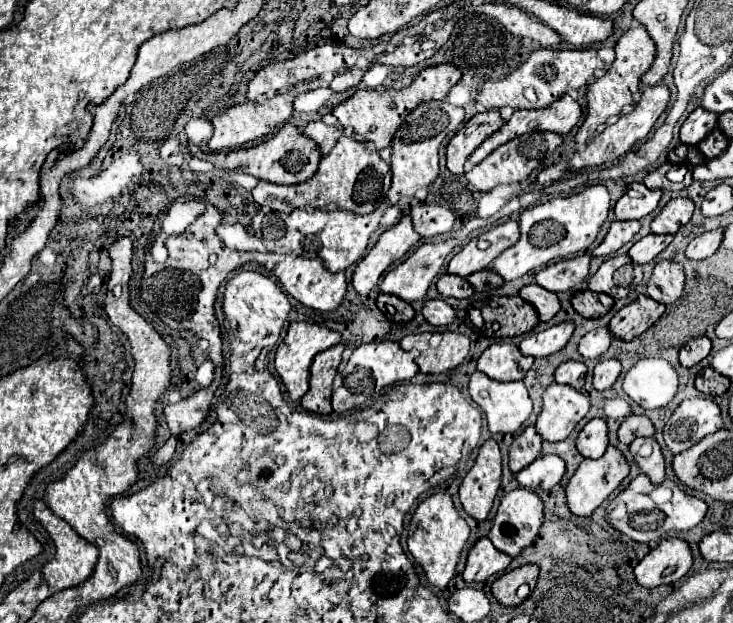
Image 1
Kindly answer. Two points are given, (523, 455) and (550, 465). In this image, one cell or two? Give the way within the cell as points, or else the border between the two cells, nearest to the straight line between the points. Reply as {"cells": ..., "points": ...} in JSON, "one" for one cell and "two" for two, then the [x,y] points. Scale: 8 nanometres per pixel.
{"cells":"two","points":[[516,475],[518,472],[524,470],[526,466],[529,466],[532,462],[534,462],[536,458],[539,458],[541,455]]}

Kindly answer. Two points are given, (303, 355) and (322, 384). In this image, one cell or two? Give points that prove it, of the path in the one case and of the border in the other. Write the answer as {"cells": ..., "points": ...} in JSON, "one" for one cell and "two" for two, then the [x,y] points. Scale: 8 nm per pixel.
{"cells":"two","points":[[300,401],[309,388],[310,368],[314,358],[320,352],[329,350],[332,346],[336,346],[336,344],[342,341]]}

